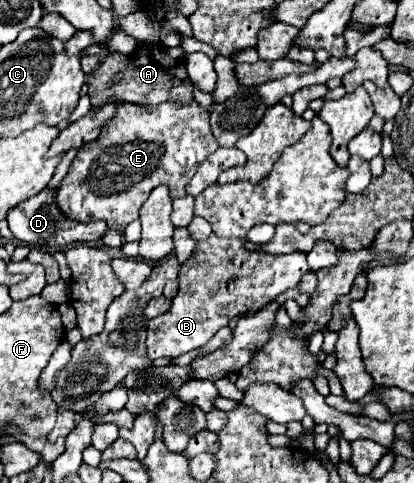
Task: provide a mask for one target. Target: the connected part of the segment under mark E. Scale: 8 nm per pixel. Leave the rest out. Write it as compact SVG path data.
M196 100L158 106L124 102L114 120L102 128L98 140L80 148L70 172L60 182L58 206L76 220L104 220L110 228L124 230L138 218L140 206L158 184L168 184L172 198L186 196L186 186L200 162L216 148L218 142L210 132L208 112Z

